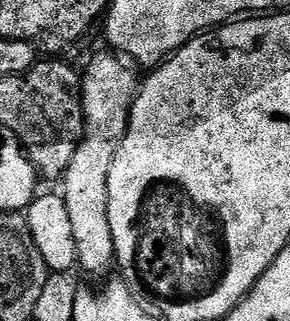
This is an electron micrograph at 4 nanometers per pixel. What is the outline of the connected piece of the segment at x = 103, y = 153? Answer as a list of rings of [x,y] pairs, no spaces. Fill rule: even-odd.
[[[106,51],[97,53],[87,69],[82,69],[83,141],[61,177],[61,195],[69,209],[73,239],[77,241],[77,264],[87,272],[103,272],[116,263],[113,234],[109,230],[109,166],[113,166],[113,158],[125,138],[131,108],[141,87],[140,77],[135,77],[136,69],[124,57]]]

